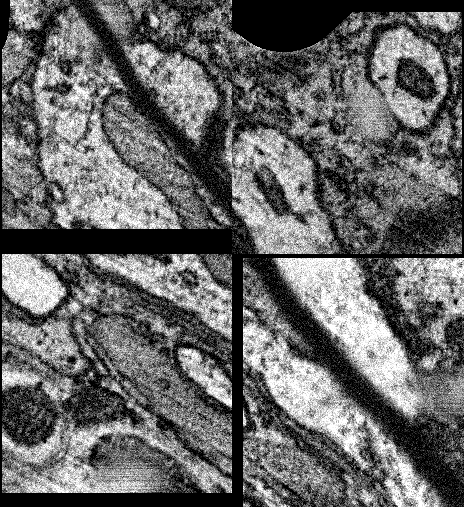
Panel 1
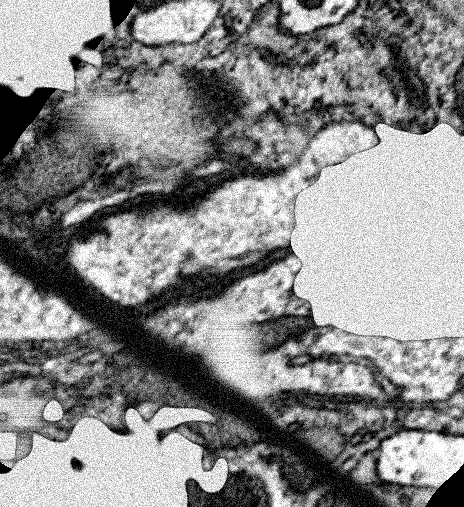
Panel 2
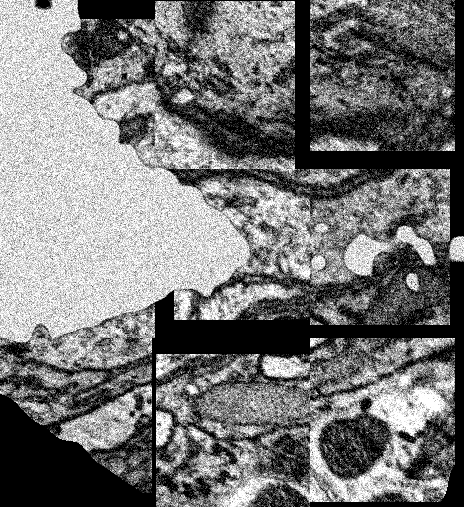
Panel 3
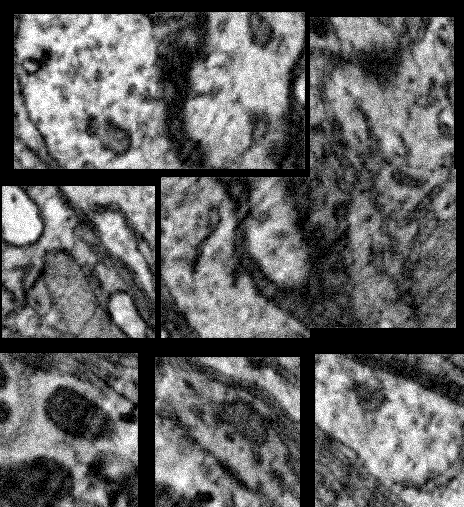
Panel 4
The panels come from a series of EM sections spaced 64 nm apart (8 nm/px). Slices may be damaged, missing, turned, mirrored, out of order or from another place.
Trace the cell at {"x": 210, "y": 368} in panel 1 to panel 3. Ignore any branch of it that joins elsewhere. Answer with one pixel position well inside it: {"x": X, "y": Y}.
{"x": 273, "y": 366}

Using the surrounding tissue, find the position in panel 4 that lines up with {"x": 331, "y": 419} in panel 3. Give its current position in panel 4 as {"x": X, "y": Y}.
{"x": 85, "y": 390}

